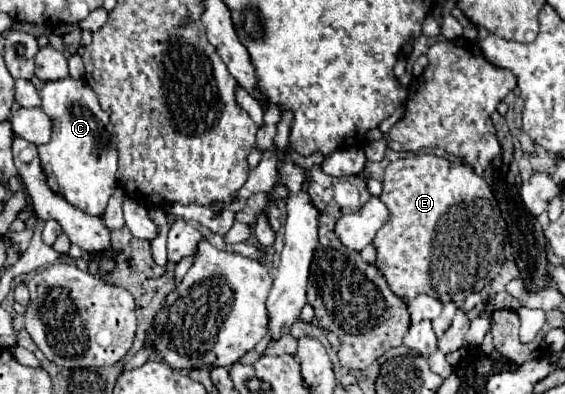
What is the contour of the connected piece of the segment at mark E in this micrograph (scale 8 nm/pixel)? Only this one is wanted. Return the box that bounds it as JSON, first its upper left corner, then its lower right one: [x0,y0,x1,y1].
[374,155,506,305]

